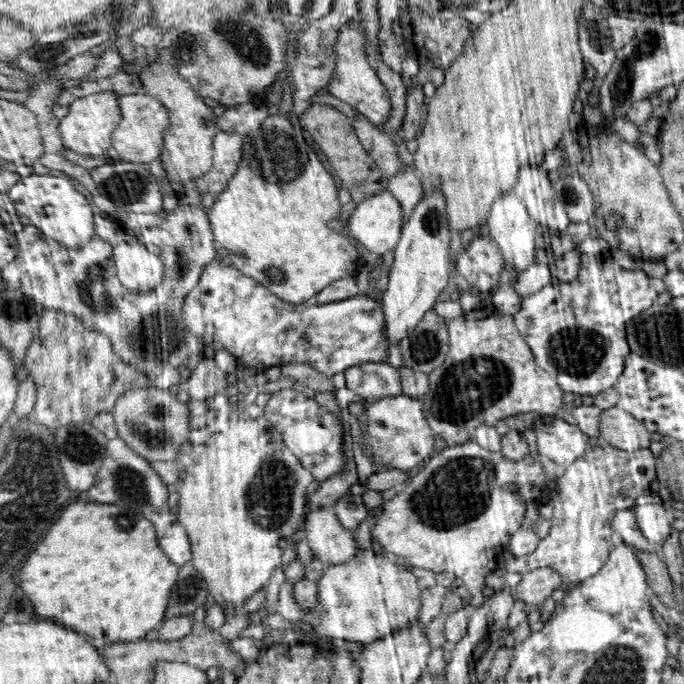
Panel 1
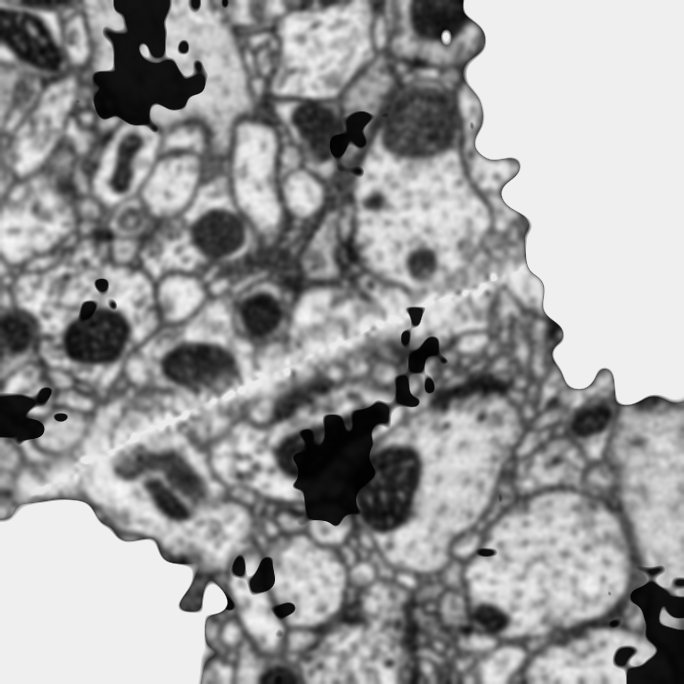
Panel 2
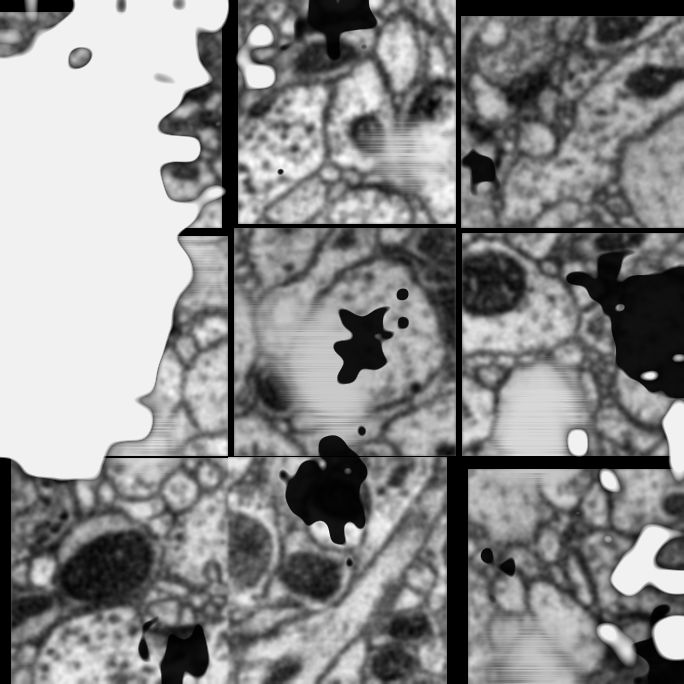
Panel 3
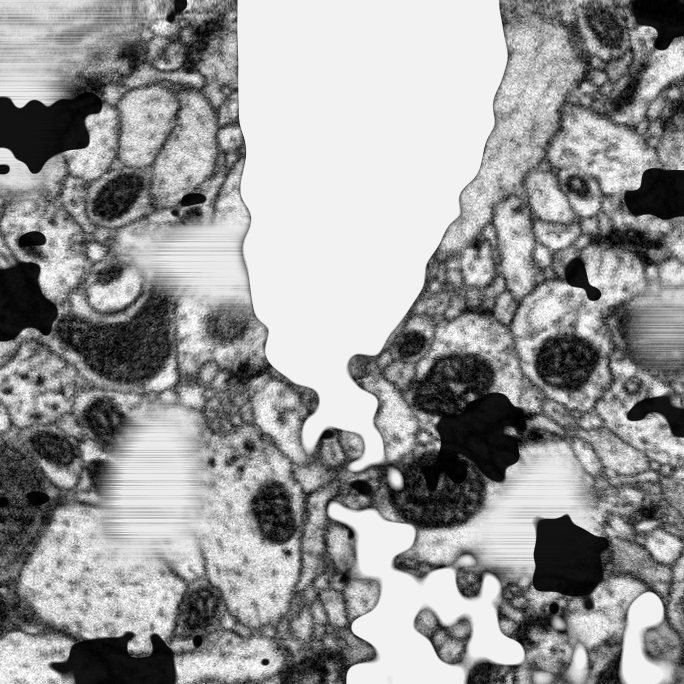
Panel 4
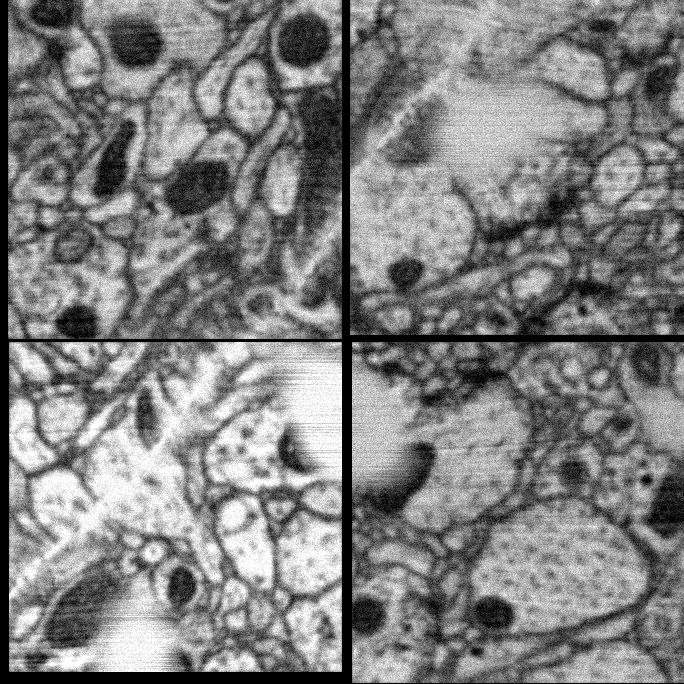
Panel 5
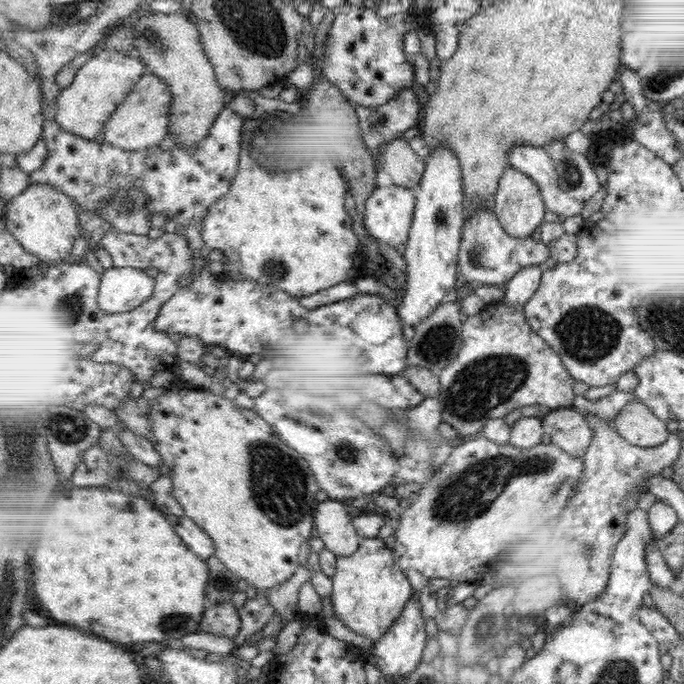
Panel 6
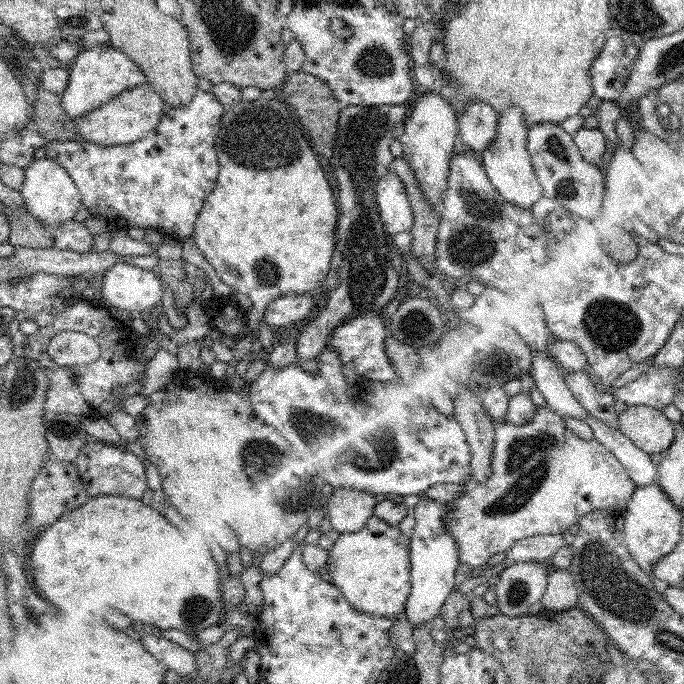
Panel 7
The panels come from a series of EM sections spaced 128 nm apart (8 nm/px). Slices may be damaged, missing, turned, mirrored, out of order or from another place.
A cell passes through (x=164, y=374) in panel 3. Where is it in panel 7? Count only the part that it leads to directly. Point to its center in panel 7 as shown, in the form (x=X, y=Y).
(x=99, y=75)

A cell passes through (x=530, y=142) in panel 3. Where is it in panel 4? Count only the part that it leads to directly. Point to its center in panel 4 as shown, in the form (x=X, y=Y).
(x=671, y=61)

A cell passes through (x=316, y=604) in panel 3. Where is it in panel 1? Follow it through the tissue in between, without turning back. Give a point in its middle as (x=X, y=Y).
(x=86, y=280)

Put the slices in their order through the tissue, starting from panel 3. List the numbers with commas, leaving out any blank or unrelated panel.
3, 4, 1, 6, 2, 7, 5

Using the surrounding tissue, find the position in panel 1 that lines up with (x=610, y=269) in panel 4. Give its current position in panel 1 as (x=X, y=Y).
(x=608, y=280)

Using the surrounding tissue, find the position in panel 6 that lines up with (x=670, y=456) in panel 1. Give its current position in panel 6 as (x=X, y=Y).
(x=683, y=456)

